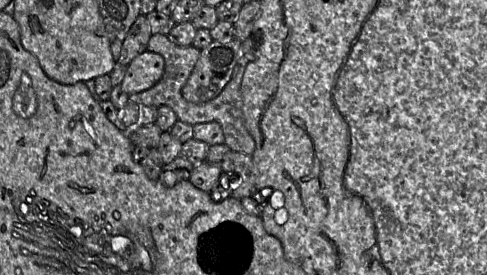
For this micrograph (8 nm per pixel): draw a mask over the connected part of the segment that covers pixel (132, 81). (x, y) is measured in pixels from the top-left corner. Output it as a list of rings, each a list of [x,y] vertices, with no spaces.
[[[146,50],[127,66],[120,86],[128,95],[145,91],[162,78],[164,66],[160,54]]]

